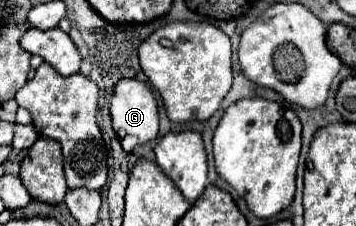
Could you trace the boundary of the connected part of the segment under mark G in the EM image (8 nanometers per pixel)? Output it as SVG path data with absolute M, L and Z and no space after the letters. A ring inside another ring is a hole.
M121 79L113 91L111 119L113 119L113 129L125 153L133 153L135 147L153 141L159 133L159 115L157 115L157 101L149 85L137 79Z

